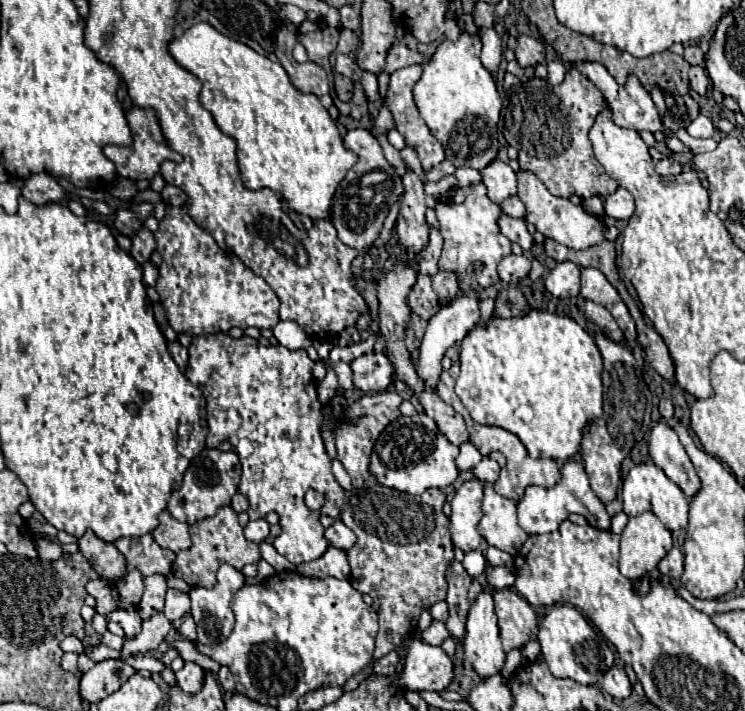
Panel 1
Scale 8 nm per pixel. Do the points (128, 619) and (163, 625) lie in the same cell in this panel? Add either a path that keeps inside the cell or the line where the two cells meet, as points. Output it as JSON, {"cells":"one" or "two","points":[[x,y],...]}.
{"cells":"two","points":[[124,637],[136,636],[141,631],[142,621]]}

